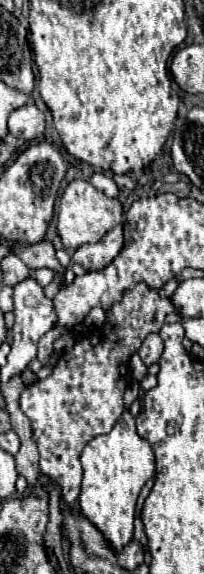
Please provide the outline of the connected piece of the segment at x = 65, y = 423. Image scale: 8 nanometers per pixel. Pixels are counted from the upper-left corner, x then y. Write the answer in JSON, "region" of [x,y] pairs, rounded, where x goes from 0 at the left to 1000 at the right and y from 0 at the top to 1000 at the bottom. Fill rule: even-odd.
{"region":[[[706,491],[667,495],[520,544],[520,568],[373,596],[343,613],[314,613],[225,662],[118,676],[98,707],[157,739],[157,763],[196,787],[196,822],[284,840],[324,878],[363,878],[392,864],[402,780],[480,756],[529,756],[608,718],[598,690],[627,669],[627,624],[735,578],[784,578],[804,554],[843,544],[863,544],[843,526],[794,519],[775,505],[725,502]]]}

